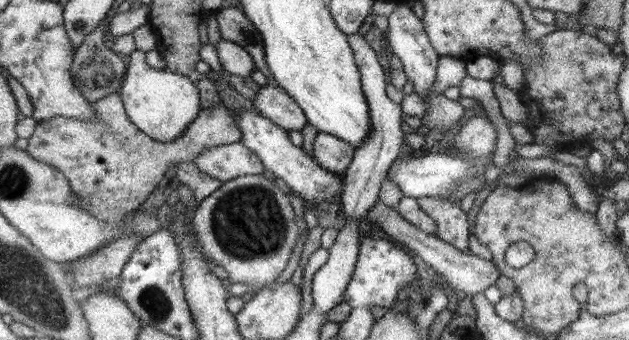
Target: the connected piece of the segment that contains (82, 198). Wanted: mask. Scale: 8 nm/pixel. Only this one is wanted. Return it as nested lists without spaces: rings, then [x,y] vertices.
[[[118,92],[111,93],[97,102],[95,107],[95,119],[76,119],[75,117],[55,117],[51,120],[37,122],[35,132],[28,138],[26,151],[30,157],[47,163],[57,169],[66,179],[71,192],[79,199],[79,207],[91,213],[94,218],[104,224],[118,224],[124,215],[135,212],[148,199],[148,195],[154,191],[154,187],[162,183],[162,179],[169,171],[169,167],[178,163],[190,163],[199,153],[226,143],[241,141],[241,131],[235,123],[234,112],[222,103],[216,103],[213,107],[202,109],[196,119],[187,127],[187,130],[171,142],[154,141],[151,136],[140,131],[126,113],[121,95]]]

